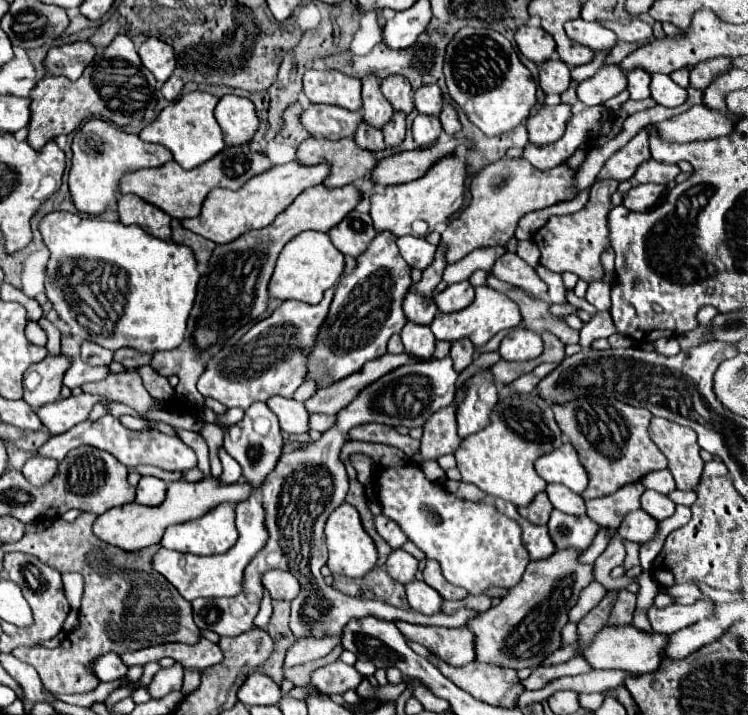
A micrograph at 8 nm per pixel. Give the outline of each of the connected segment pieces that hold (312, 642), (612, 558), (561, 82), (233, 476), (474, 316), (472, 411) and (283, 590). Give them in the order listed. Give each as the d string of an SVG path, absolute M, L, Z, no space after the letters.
M342 633L324 635L324 637L302 637L286 653L286 667L308 663L320 657L326 657L336 645L340 645Z
M616 535L610 539L606 551L596 559L594 563L594 581L602 583L606 589L622 589L624 583L622 581L616 581L610 577L610 571L618 565L624 563L624 557L626 557L626 551L624 551L624 545L622 545L622 539Z
M552 57L542 63L538 73L538 83L544 93L564 93L570 83L570 69L558 57Z
M220 447L218 449L218 457L220 457L220 463L222 463L222 475L220 475L220 483L222 485L228 485L228 483L236 483L240 479L240 465L236 465L236 461L232 461L232 457L228 457L228 453Z
M478 287L476 289L476 299L472 301L472 305L468 305L466 309L462 311L454 311L454 313L438 313L430 325L434 337L438 341L448 341L448 343L454 343L454 341L460 341L460 339L470 339L476 347L488 343L498 331L502 329L512 329L512 327L518 327L522 323L522 315L518 311L518 305L504 293L500 291L494 291L490 287Z
M484 367L466 381L466 395L456 413L460 439L488 425L488 417L496 401L498 401L498 393L496 393L494 375L490 373L488 367Z
M266 571L260 577L262 585L268 589L272 599L286 599L292 601L296 597L296 593L300 593L300 585L296 581L296 577L292 577L292 573L288 571Z

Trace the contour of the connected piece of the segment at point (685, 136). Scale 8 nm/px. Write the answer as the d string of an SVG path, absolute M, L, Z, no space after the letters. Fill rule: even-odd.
M702 103L690 107L682 115L656 123L654 127L658 131L658 137L668 143L708 141L732 133L732 123L724 115L706 109Z

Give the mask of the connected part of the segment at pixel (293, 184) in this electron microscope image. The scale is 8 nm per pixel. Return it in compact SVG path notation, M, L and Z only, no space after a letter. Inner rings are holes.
M292 161L286 165L272 167L264 173L248 179L244 183L244 187L240 187L238 191L228 191L222 187L212 189L202 205L200 215L194 219L182 219L180 225L184 225L184 229L190 229L192 233L196 233L208 241L214 241L216 245L230 243L250 229L260 229L260 227L270 225L276 219L276 215L280 215L302 191L306 191L308 187L320 185L326 175L328 175L328 165L324 165L324 163L314 165L314 167L304 167L304 165L296 165L296 161Z

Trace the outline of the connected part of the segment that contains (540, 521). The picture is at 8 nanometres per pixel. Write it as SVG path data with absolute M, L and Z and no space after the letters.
M542 491L542 493L538 493L538 495L534 497L534 501L532 501L530 505L518 507L518 513L520 513L524 519L528 519L530 523L534 523L534 525L546 525L552 509L554 509L552 503L548 501L546 493Z

